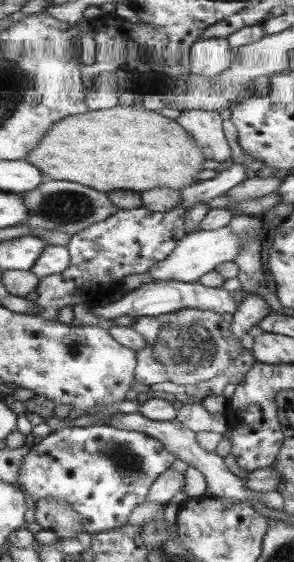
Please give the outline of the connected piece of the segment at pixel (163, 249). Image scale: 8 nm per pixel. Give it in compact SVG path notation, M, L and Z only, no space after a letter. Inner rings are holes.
M239 163L220 172L208 181L195 182L183 188L182 203L169 212L157 212L148 208L120 209L111 218L98 222L79 234L69 238L70 265L59 274L52 274L41 279L38 286L38 303L35 316L45 320L56 320L65 306L74 306L81 302L92 303L97 299L97 292L111 290L120 284L123 278L131 274L145 274L175 253L180 240L188 235L186 226L186 212L197 203L209 202L217 196L223 196L235 185L245 179L245 168Z

